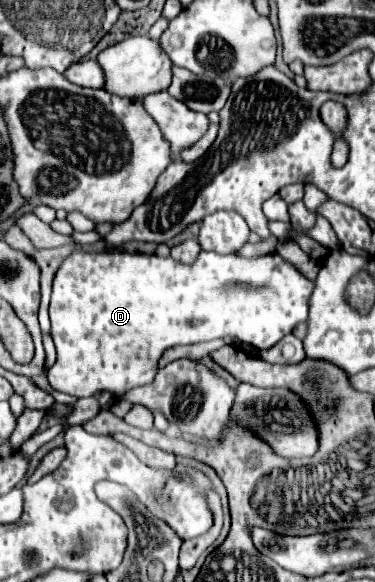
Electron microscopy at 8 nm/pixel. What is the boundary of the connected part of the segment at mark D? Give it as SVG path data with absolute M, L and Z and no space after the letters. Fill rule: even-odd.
M118 250L106 254L74 252L56 272L52 286L50 336L56 344L58 360L48 370L48 380L56 390L78 398L94 396L96 390L108 390L120 396L130 388L150 384L158 372L158 358L162 352L178 344L198 344L230 336L260 350L272 348L300 322L306 322L312 290L314 282L300 276L280 254L240 258L236 254L222 256L202 250L196 262L186 266L172 260L172 256L162 258L158 254L130 254ZM232 280L246 280L248 284L256 284L256 288L224 290L224 284Z

